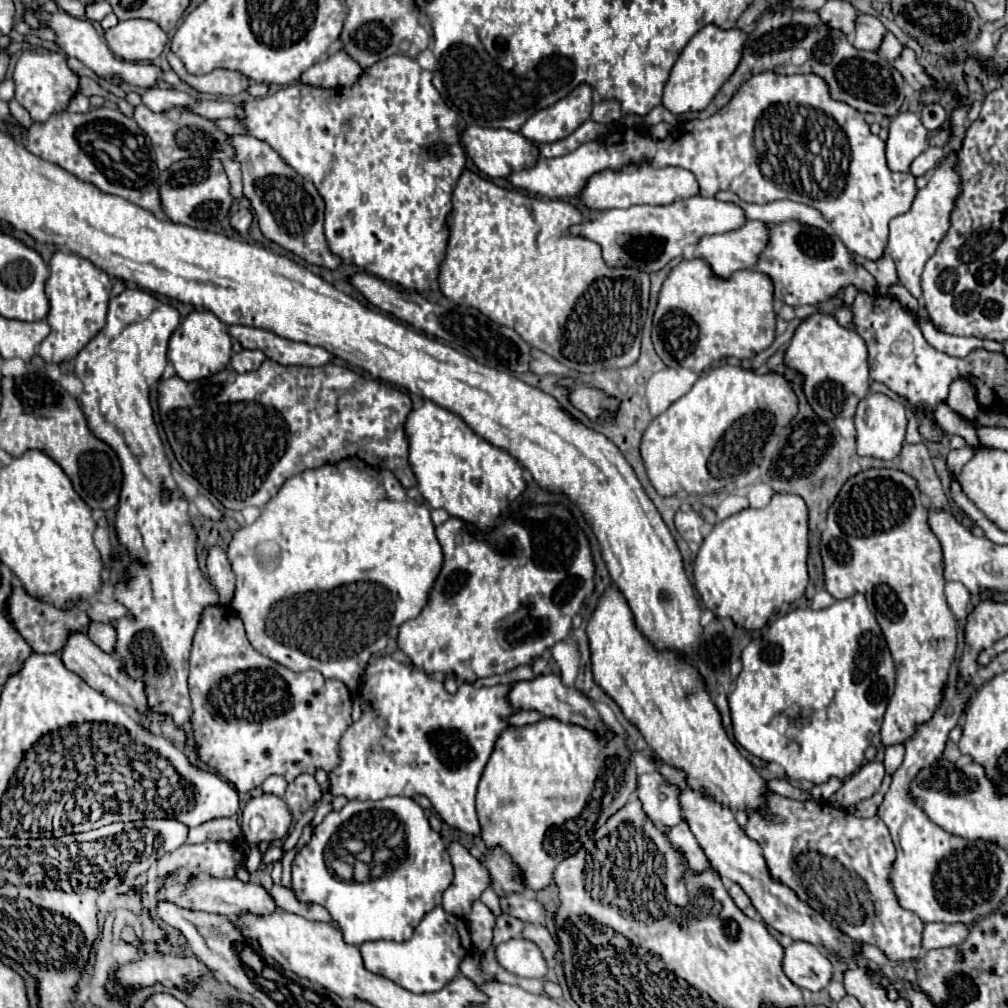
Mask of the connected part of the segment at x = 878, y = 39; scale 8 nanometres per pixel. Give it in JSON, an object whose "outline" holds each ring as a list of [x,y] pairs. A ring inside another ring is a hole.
{"outline":[[[858,14],[856,32],[854,32],[854,40],[852,40],[852,44],[858,50],[878,52],[884,42],[884,36],[886,36],[886,28],[878,18],[868,16],[868,14]]]}

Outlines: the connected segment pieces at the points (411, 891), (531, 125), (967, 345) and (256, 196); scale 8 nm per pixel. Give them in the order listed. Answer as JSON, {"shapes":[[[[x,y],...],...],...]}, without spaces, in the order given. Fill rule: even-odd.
{"shapes":[[[[392,796],[392,798],[378,800],[378,802],[350,800],[342,810],[332,810],[312,830],[312,840],[304,848],[300,848],[292,860],[292,890],[294,890],[296,898],[304,904],[324,906],[330,912],[332,920],[342,930],[344,942],[352,944],[352,946],[360,946],[368,940],[406,942],[406,938],[410,938],[410,934],[414,932],[418,922],[430,910],[434,910],[434,906],[440,906],[442,892],[450,886],[450,882],[452,882],[452,864],[450,864],[448,852],[446,852],[446,846],[444,846],[440,834],[430,828],[430,822],[424,816],[424,810],[412,798],[404,798],[404,796]],[[346,834],[350,834],[352,838],[360,838],[360,840],[372,840],[368,834],[378,834],[378,844],[372,846],[374,862],[382,858],[384,866],[380,868],[380,872],[374,872],[374,866],[372,866],[372,876],[366,882],[354,882],[354,880],[346,882],[346,880],[338,878],[336,874],[332,874],[330,868],[326,868],[326,856],[324,856],[326,846],[334,838],[340,840]]],[[[580,84],[554,106],[536,112],[520,132],[524,138],[536,144],[556,142],[570,136],[582,122],[586,122],[590,118],[590,110],[592,88],[588,84]]],[[[920,318],[920,330],[924,338],[928,340],[930,346],[934,346],[940,352],[946,352],[950,356],[966,356],[974,350],[988,350],[988,352],[998,352],[1004,354],[1004,346],[996,340],[982,340],[982,338],[964,338],[964,336],[954,336],[954,334],[944,334],[938,332],[928,320]]],[[[230,136],[236,148],[236,158],[242,164],[242,178],[244,178],[244,196],[250,200],[252,210],[258,216],[258,224],[262,234],[276,242],[278,246],[294,252],[308,264],[324,266],[328,270],[336,270],[342,260],[330,254],[326,246],[324,234],[324,210],[326,204],[318,194],[312,182],[306,182],[296,170],[290,170],[282,158],[278,158],[276,150],[270,150],[266,142],[252,138],[252,136]]]]}

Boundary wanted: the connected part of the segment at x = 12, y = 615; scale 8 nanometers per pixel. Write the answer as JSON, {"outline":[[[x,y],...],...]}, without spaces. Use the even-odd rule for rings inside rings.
{"outline":[[[16,584],[12,588],[12,594],[6,602],[6,618],[12,622],[12,626],[20,632],[20,636],[30,644],[30,648],[34,652],[42,652],[42,654],[50,654],[50,652],[58,652],[64,642],[66,642],[66,636],[72,632],[72,630],[80,630],[80,632],[86,632],[88,628],[88,614],[84,612],[84,608],[70,608],[70,610],[58,610],[46,602],[40,602],[36,598],[32,598],[30,594],[26,594],[26,590]]]}

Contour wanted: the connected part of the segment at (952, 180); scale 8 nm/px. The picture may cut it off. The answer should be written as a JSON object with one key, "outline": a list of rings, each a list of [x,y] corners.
{"outline":[[[950,152],[940,166],[934,170],[932,178],[928,180],[926,188],[920,188],[916,192],[916,198],[912,202],[912,208],[890,220],[890,238],[888,238],[888,254],[896,262],[896,272],[898,272],[898,282],[917,299],[922,297],[921,276],[924,270],[924,264],[928,258],[936,252],[938,242],[946,234],[950,226],[950,212],[954,208],[956,196],[960,192],[960,178],[954,172],[956,164],[956,154]]]}

